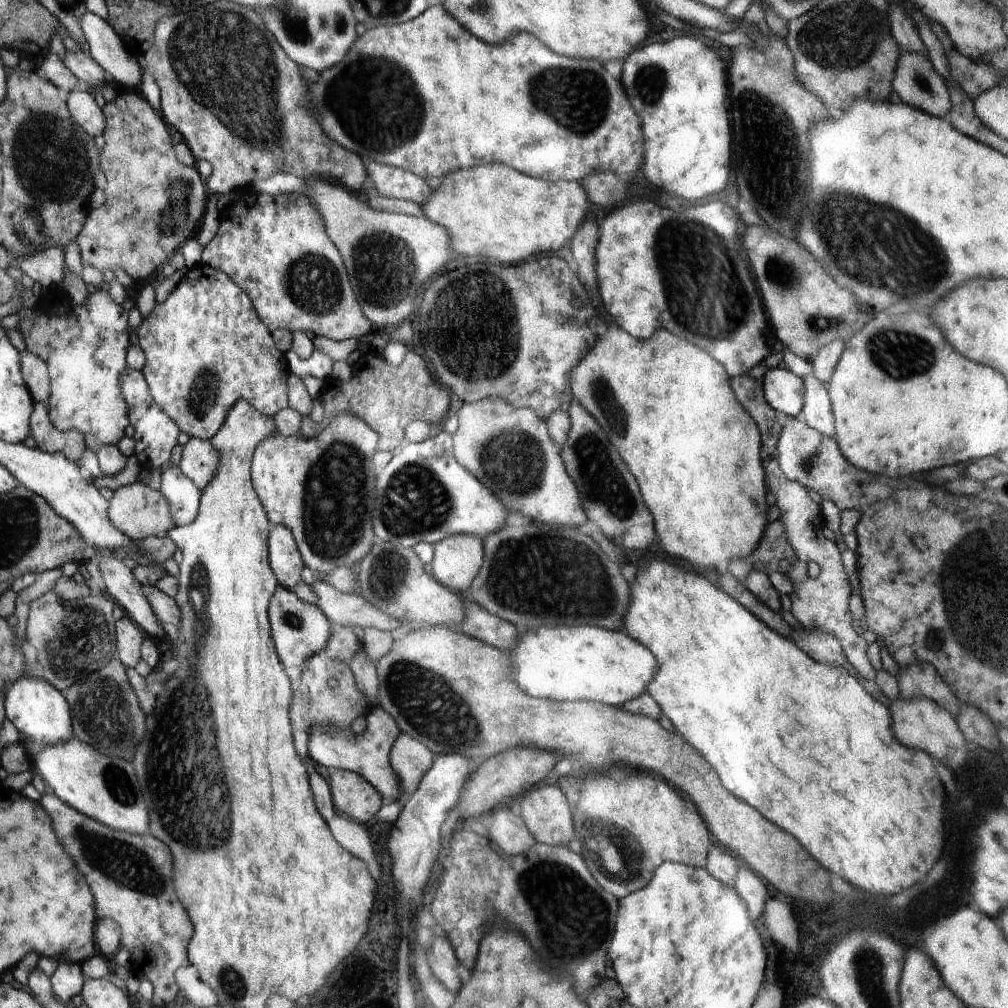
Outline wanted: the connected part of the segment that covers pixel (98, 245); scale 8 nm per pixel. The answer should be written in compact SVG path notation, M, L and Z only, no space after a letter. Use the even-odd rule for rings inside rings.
M134 90L117 94L115 100L106 102L104 108L107 123L103 132L105 145L101 167L108 182L104 190L106 201L100 208L90 212L76 243L83 266L91 265L100 271L106 268L122 269L135 281L146 283L146 278L150 278L152 272L162 266L180 248L180 244L194 234L196 224L204 216L206 188L196 172L196 166L188 168L174 156L170 134L166 132L168 126L144 100L140 100L140 94L136 96Z

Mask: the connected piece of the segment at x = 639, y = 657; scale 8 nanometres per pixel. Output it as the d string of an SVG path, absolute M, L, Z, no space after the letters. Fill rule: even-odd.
M584 625L540 627L519 634L519 641L510 653L510 658L513 679L530 696L553 701L594 701L615 707L622 707L624 703L637 699L658 672L656 658L648 652L648 648L632 640L626 632Z

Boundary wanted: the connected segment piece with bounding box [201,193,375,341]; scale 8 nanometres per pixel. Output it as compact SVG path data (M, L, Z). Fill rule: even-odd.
M304 193L254 196L233 202L218 231L201 252L202 263L220 269L249 293L261 320L270 328L312 332L333 341L360 338L375 331L362 312L345 267L342 253L326 232L324 217Z

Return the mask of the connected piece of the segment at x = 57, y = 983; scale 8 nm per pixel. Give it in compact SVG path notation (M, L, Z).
M59 962L50 980L54 994L63 1001L70 1002L73 996L81 993L85 981L81 963Z

